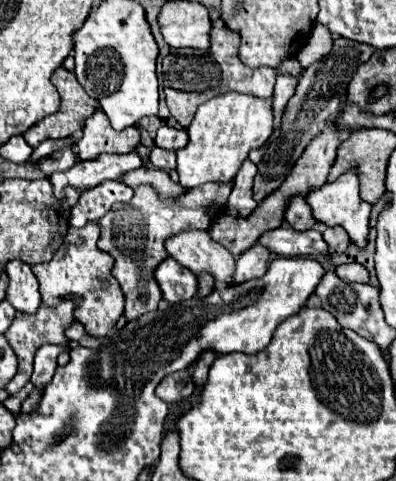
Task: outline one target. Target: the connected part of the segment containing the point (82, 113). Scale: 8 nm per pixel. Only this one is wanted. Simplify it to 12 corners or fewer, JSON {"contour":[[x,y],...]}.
{"contour":[[60,67],[52,83],[62,99],[54,115],[24,133],[30,147],[70,137],[98,109],[76,75]]}

